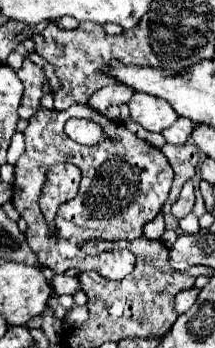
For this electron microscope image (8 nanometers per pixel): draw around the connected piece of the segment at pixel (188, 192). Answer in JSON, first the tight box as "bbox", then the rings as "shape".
{"bbox":[171,181,195,219],"shape":[[[187,181],[187,183],[183,185],[183,189],[181,189],[179,199],[173,203],[171,213],[173,213],[177,219],[183,219],[185,215],[189,215],[189,213],[191,213],[193,203],[195,203],[195,187],[193,187],[193,183],[191,183],[191,181]]]}

